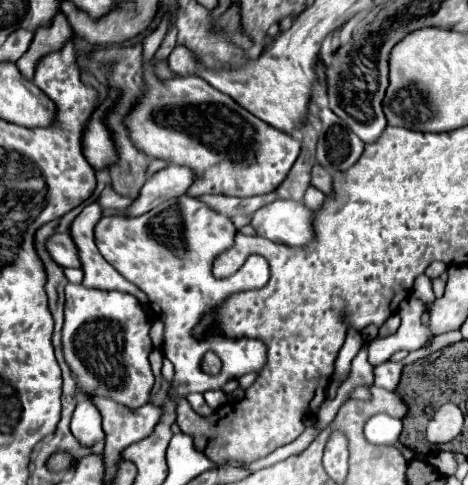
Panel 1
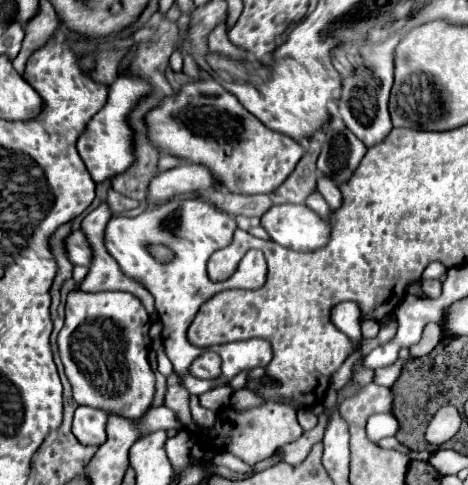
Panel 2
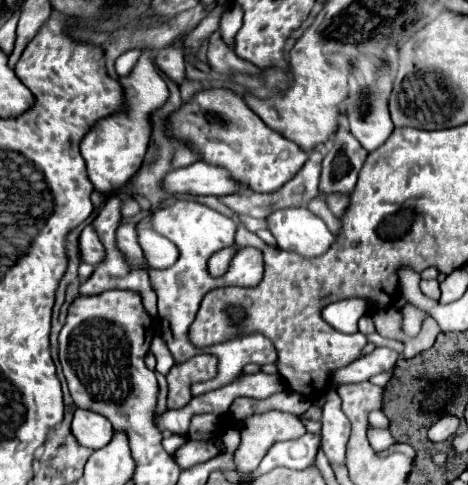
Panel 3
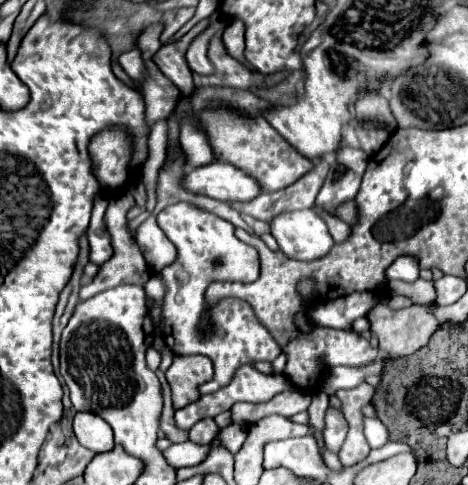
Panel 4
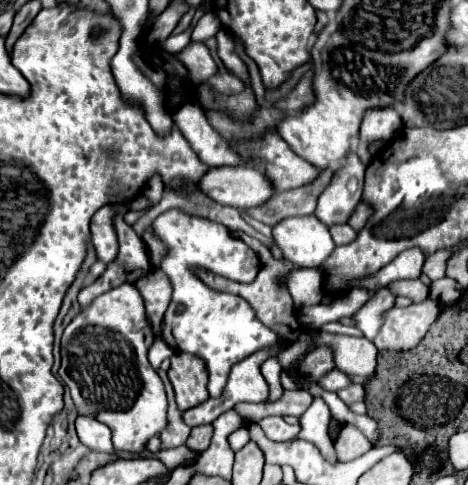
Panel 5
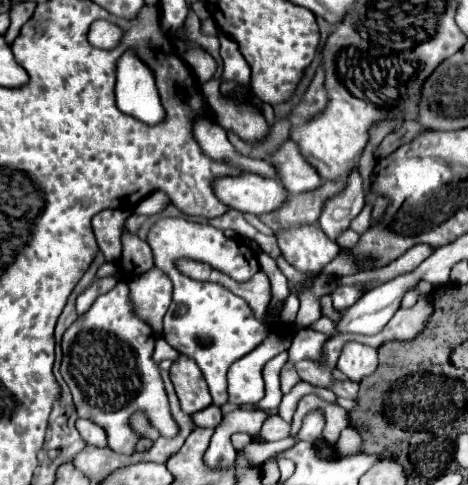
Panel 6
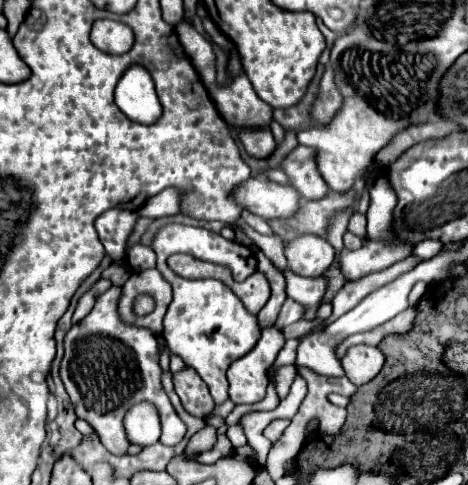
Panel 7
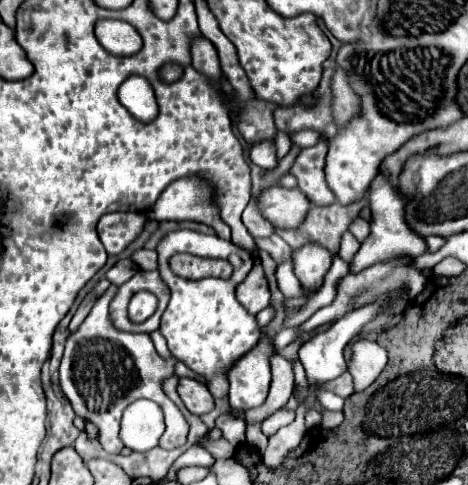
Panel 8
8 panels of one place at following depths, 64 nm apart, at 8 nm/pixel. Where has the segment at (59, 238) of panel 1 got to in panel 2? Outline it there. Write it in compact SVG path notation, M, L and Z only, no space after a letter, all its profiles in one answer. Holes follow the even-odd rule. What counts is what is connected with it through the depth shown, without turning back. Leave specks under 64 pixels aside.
M80 230L72 232L66 236L64 240L66 246L66 256L74 266L88 266L90 260L90 252L88 252L88 244L84 244L84 234Z

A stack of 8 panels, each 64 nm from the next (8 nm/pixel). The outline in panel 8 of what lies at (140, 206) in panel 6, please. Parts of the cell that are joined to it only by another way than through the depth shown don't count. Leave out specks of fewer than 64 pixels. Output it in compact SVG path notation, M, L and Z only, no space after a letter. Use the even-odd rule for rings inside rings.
M182 178L168 186L146 212L152 220L196 220L212 226L218 237L230 240L231 229L220 220L208 186L194 178Z

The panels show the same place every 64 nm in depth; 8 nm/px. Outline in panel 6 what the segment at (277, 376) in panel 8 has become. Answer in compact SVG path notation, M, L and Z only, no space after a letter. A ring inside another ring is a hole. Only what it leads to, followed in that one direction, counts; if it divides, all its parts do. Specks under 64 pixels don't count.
M286 364L286 366L282 368L282 372L280 372L280 382L282 382L282 392L284 392L284 394L288 394L288 392L300 382L300 376L296 374L296 370L294 370L292 364Z

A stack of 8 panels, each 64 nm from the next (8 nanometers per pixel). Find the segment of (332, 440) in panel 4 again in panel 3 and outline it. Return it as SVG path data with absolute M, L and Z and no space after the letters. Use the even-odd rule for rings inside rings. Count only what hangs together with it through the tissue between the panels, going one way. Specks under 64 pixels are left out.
M336 388L326 394L322 414L322 450L330 464L346 466L346 444L350 438L350 420L340 410L340 396Z

